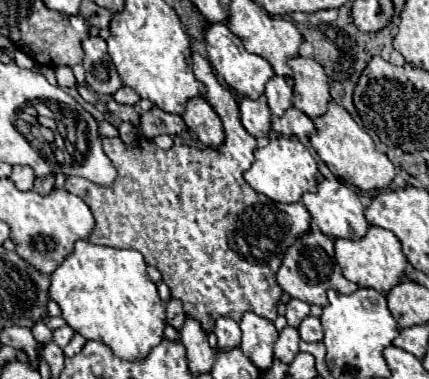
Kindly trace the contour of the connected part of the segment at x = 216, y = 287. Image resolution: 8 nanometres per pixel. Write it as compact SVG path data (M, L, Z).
M192 54L192 64L196 78L206 86L206 100L222 118L226 140L220 148L196 150L190 146L172 146L170 150L162 150L148 138L136 138L128 146L120 138L104 138L104 152L118 170L118 178L112 188L100 188L82 178L68 178L64 190L80 196L92 210L96 218L96 228L90 236L92 244L134 248L142 252L146 264L162 272L162 280L168 284L172 298L184 304L186 316L198 320L202 330L210 334L220 316L240 322L248 310L262 318L276 320L276 306L282 296L276 272L286 250L310 230L312 218L302 202L278 204L252 190L252 186L244 180L244 172L252 166L254 150L258 148L256 138L244 130L238 102L232 92L216 80L210 62L200 54Z

